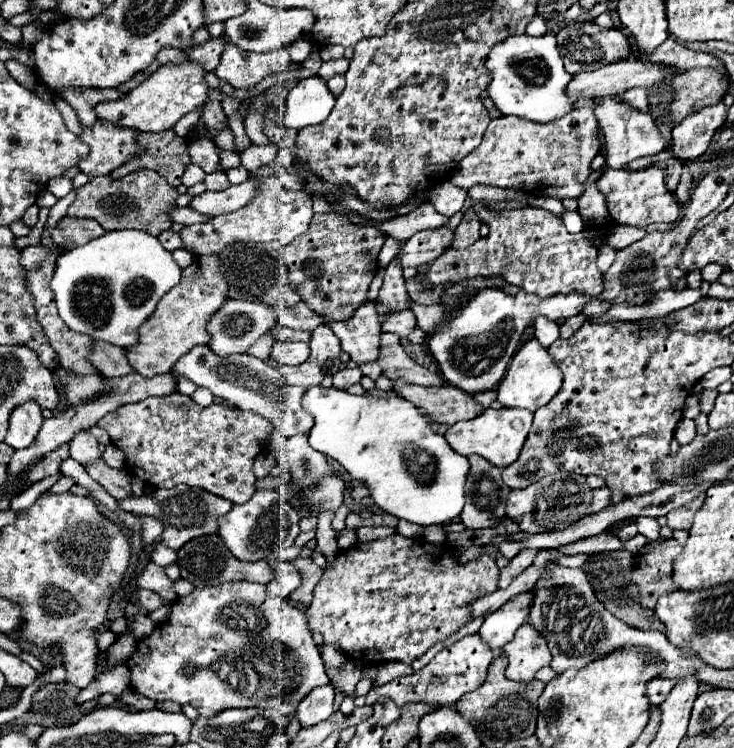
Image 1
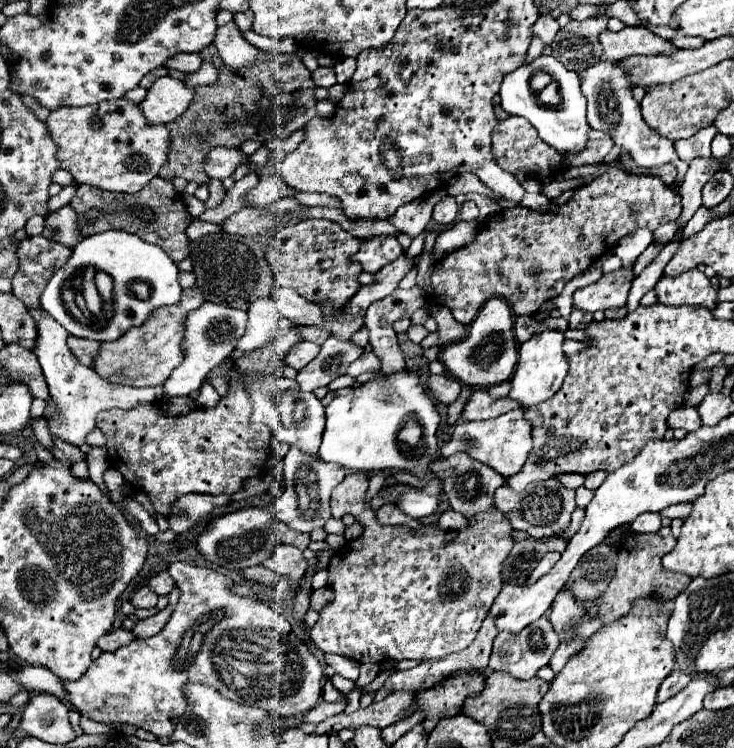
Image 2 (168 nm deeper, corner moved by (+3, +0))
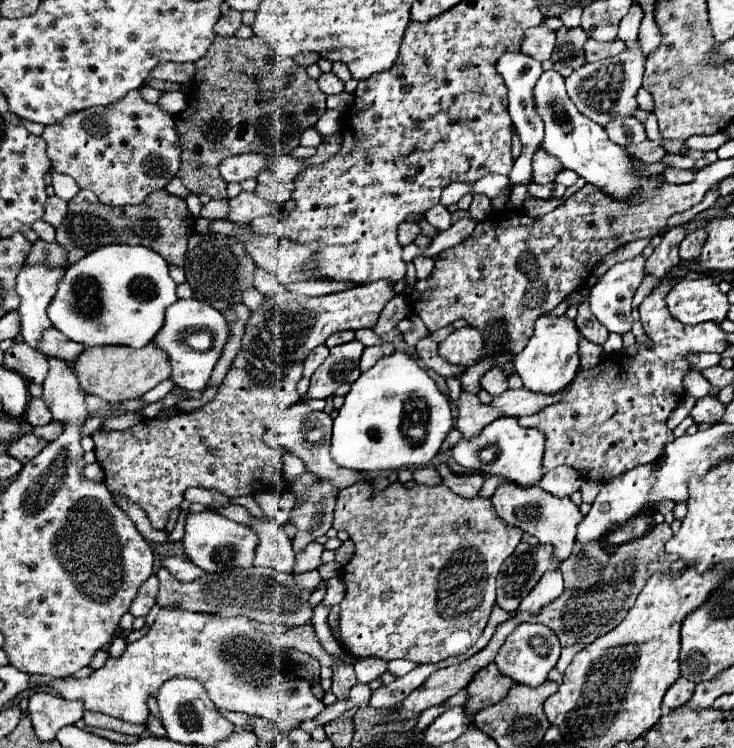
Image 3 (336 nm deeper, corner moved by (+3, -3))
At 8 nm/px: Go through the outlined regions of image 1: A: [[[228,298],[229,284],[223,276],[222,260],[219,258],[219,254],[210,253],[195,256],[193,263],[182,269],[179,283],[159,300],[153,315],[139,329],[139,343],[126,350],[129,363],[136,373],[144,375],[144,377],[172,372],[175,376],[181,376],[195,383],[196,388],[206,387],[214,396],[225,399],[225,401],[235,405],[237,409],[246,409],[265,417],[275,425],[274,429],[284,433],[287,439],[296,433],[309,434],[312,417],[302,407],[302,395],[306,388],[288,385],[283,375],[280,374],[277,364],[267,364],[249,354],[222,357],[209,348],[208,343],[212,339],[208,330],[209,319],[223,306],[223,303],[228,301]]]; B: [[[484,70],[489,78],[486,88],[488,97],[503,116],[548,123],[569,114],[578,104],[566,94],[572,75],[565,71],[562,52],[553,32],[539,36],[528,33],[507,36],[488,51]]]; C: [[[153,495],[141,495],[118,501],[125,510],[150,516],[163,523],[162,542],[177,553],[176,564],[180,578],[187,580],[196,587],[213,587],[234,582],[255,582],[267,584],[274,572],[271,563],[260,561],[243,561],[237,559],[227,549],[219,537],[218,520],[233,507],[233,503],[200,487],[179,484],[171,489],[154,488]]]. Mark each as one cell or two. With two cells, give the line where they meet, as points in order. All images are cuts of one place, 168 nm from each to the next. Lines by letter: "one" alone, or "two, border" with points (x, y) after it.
A: two, border (207, 345), (197, 344), (193, 346), (174, 363), (171, 368), (172, 371)
B: one
C: two, border (217, 534), (205, 534), (190, 538), (175, 551)

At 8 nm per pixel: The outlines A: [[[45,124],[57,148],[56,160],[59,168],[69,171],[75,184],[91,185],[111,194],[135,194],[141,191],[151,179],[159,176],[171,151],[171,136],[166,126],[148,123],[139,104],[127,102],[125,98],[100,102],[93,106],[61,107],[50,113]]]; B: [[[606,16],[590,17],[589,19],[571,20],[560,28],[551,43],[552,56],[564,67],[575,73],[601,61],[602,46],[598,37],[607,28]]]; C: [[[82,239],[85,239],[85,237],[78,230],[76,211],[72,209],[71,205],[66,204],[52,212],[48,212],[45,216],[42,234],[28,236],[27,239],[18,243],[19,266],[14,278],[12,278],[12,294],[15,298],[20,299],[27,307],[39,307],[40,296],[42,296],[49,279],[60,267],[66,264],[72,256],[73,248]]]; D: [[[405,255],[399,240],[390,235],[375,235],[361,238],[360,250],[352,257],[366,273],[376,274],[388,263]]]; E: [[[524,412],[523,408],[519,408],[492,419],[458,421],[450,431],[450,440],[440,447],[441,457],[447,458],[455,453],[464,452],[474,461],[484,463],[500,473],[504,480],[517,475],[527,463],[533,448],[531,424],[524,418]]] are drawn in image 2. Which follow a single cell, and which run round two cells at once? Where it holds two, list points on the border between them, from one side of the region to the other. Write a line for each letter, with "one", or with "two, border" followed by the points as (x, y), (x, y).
A: one
B: one
C: two, border (42, 234), (57, 242), (72, 248)
D: one
E: one

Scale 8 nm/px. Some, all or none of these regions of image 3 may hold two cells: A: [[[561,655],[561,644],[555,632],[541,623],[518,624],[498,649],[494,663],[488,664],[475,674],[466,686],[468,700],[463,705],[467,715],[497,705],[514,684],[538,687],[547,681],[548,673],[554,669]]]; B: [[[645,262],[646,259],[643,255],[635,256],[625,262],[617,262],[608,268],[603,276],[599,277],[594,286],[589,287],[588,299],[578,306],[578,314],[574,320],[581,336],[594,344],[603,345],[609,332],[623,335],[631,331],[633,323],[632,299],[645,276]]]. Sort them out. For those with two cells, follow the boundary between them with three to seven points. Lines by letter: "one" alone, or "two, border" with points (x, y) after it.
A: two, border (494, 663), (503, 674), (515, 683)
B: two, border (587, 300), (591, 313), (609, 331)

